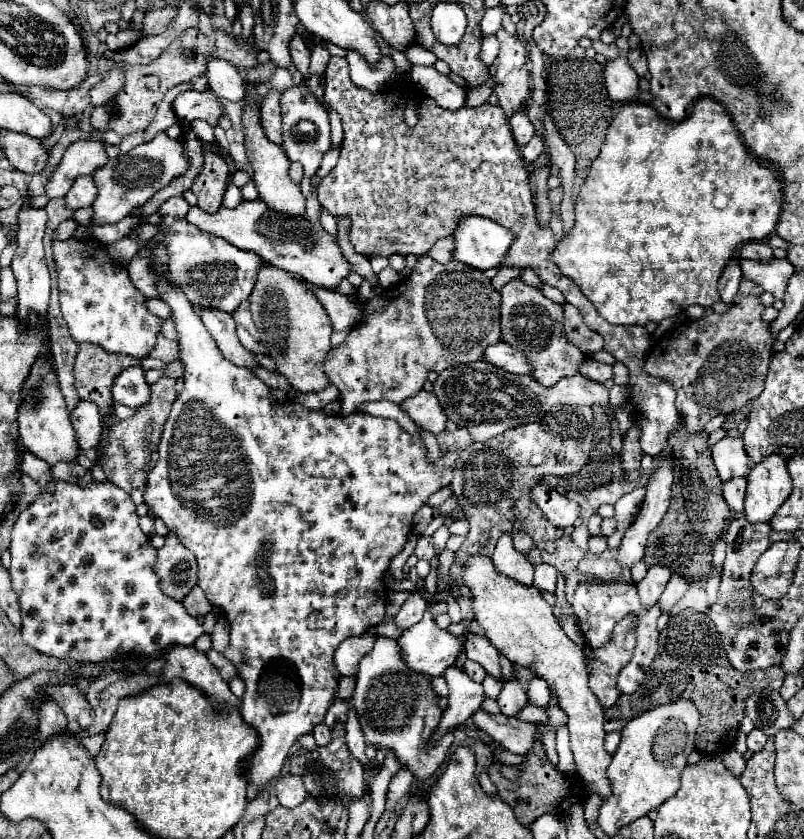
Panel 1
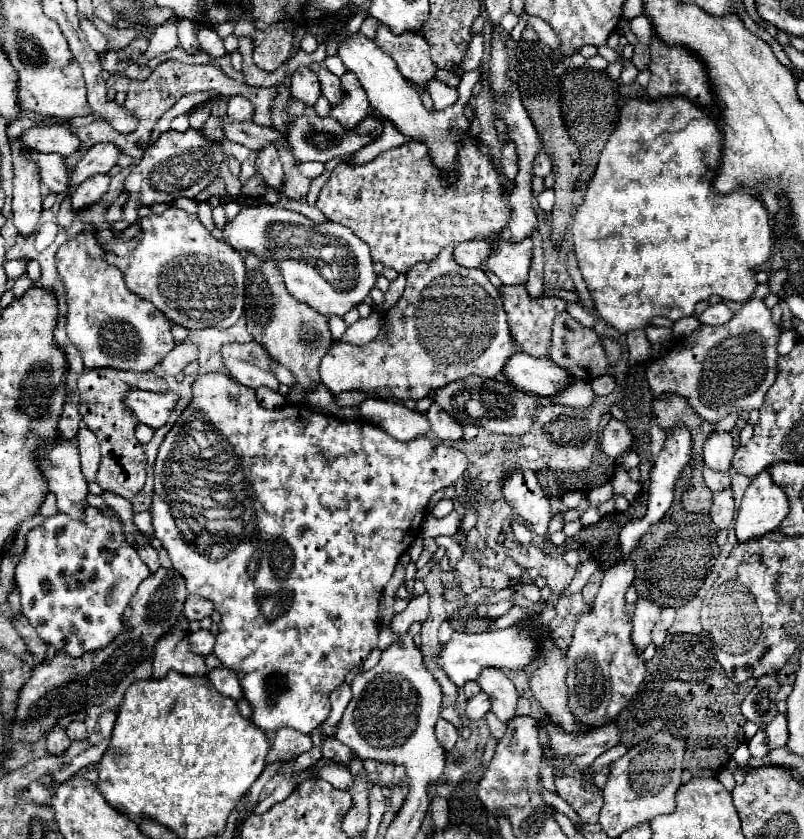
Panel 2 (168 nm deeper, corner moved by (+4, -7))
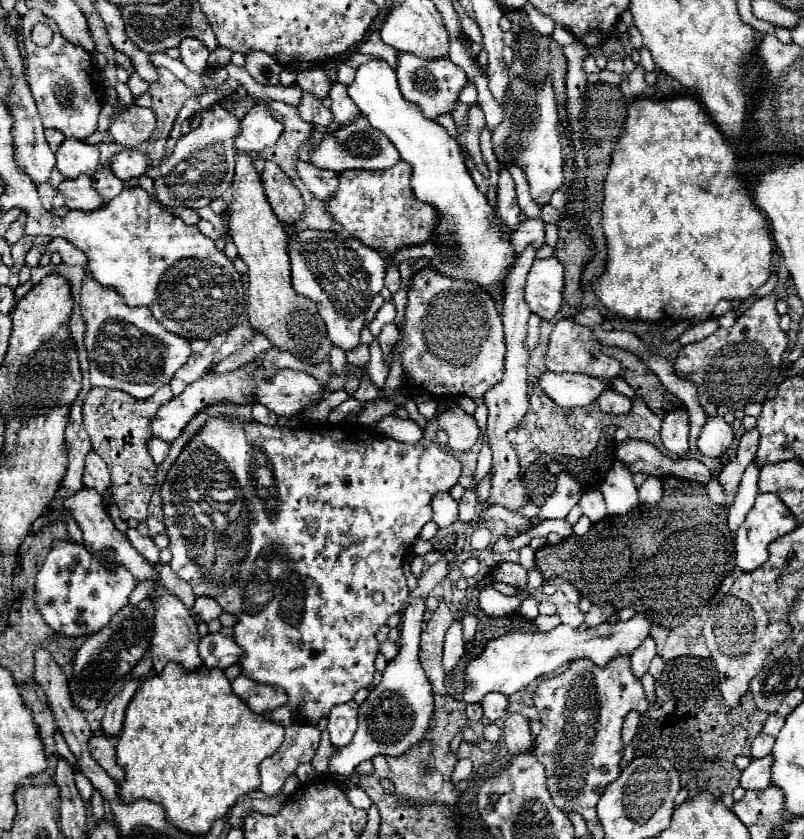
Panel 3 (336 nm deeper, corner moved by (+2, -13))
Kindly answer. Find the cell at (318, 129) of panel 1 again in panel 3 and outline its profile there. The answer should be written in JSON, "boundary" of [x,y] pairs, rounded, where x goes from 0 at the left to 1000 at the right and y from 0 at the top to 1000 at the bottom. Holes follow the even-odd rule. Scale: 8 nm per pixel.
{"boundary":[[[445,136],[440,145],[420,153],[415,160],[405,157],[400,172],[391,181],[386,181],[386,186],[388,195],[415,203],[420,207],[428,203],[478,203],[498,191],[495,179],[488,174],[488,169],[483,169],[483,164],[473,160],[473,155],[463,153],[450,136]]]}

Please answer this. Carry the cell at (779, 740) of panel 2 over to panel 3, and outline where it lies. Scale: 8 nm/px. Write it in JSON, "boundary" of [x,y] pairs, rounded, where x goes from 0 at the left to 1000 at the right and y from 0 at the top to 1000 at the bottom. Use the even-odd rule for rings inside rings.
{"boundary":[[[953,901],[948,906],[935,906],[933,913],[923,920],[923,927],[920,927],[920,937],[925,942],[953,942],[958,937],[955,932],[955,920],[960,915],[960,901]]]}

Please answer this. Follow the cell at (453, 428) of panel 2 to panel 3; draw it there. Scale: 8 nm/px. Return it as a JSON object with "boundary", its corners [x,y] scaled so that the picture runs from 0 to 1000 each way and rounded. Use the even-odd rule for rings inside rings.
{"boundary":[[[565,484],[562,489],[545,496],[545,508],[557,515],[557,532],[562,536],[585,536],[592,524],[597,522],[597,510],[592,505],[592,498],[580,493],[575,486]]]}

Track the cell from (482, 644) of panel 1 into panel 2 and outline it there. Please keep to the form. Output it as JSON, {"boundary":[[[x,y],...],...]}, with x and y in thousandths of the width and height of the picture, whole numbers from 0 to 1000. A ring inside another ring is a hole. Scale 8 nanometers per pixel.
{"boundary":[[[600,796],[595,806],[597,820],[609,830],[612,837],[612,849],[624,858],[634,858],[642,851],[642,837],[644,837],[644,825],[639,815],[627,806],[622,796]]]}

